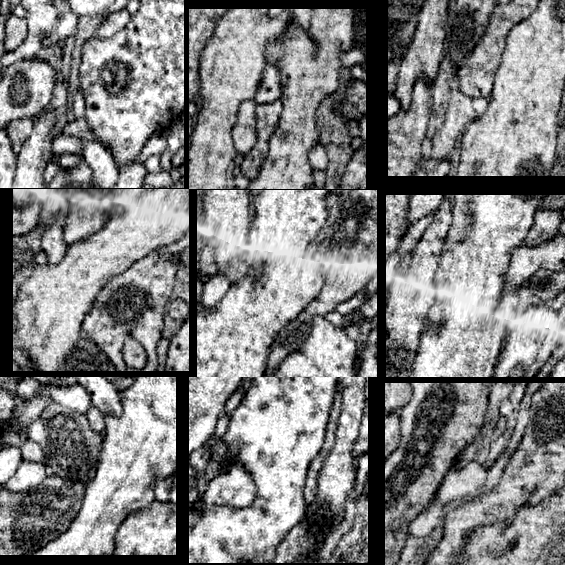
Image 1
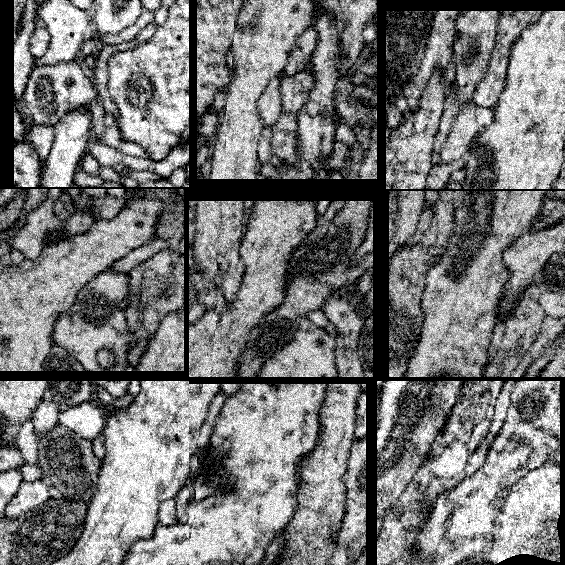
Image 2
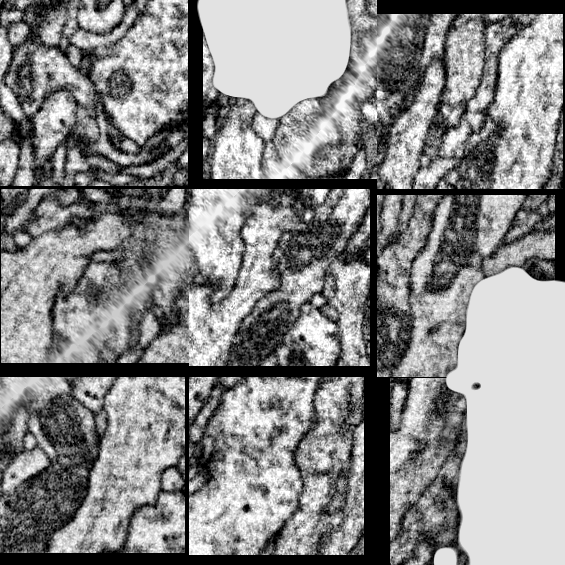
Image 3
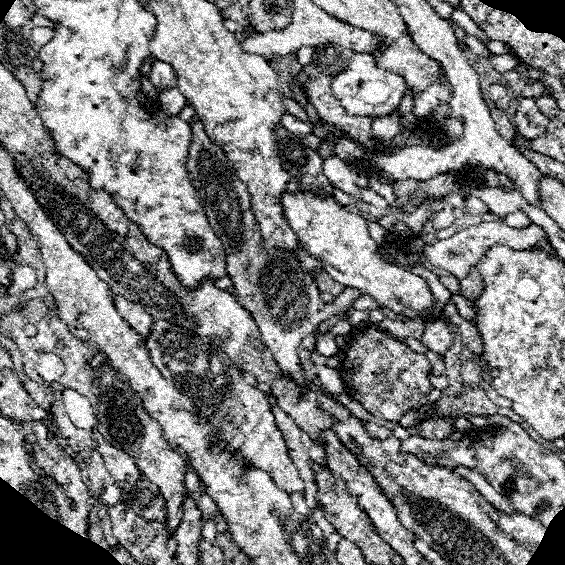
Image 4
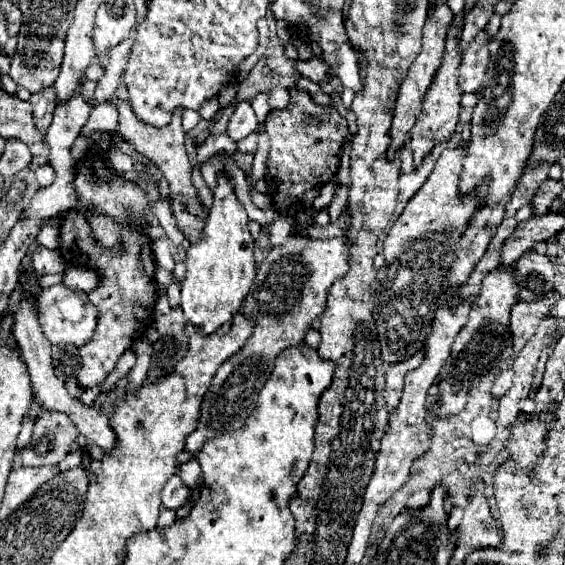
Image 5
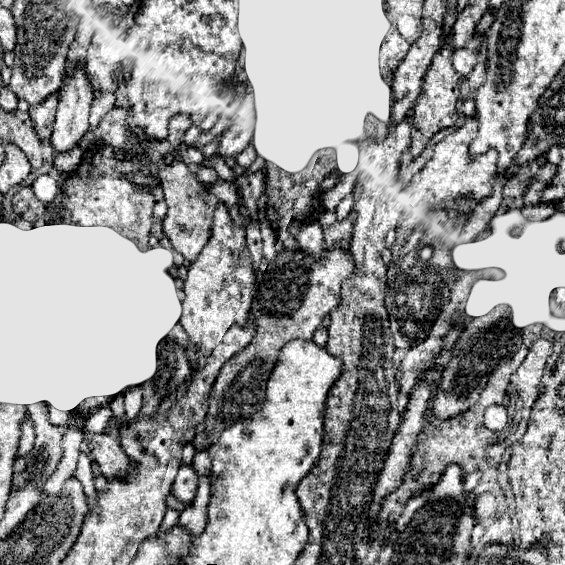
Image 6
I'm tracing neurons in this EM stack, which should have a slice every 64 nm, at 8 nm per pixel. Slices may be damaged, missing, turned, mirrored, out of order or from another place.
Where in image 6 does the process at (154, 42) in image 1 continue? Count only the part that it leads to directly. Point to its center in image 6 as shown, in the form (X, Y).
(188, 39)

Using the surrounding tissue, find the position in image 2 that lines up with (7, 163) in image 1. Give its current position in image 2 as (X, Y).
(33, 175)

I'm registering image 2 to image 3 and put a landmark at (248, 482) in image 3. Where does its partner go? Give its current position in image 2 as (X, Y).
(245, 494)

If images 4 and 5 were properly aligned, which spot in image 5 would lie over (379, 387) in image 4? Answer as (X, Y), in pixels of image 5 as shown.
(319, 145)

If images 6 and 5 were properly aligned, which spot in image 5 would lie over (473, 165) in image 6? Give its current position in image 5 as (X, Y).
(472, 180)

